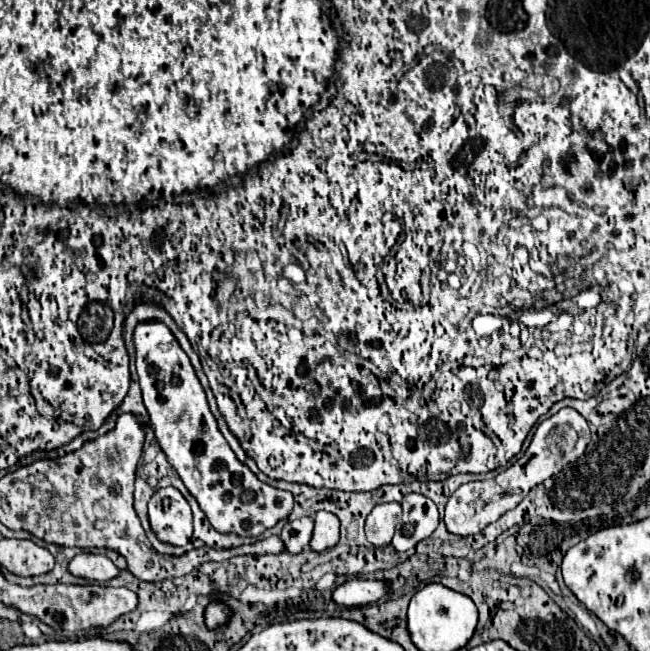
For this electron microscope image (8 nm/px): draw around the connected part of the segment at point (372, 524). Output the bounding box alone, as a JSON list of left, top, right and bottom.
[365,502,401,548]

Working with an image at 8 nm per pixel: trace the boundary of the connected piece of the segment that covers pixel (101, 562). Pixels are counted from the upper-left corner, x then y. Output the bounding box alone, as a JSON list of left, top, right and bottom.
[69,552,121,582]

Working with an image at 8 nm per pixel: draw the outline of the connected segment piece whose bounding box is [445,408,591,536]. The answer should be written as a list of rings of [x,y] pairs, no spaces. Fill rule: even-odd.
[[[563,408],[557,414],[553,414],[551,418],[543,420],[537,426],[533,442],[529,444],[525,454],[513,466],[499,472],[491,480],[467,482],[449,496],[447,506],[445,506],[447,530],[457,536],[479,534],[485,526],[499,520],[507,510],[513,510],[529,494],[529,490],[533,486],[541,484],[543,480],[551,478],[553,474],[559,474],[569,462],[575,462],[585,452],[589,440],[591,440],[591,434],[589,434],[587,420],[571,408]]]

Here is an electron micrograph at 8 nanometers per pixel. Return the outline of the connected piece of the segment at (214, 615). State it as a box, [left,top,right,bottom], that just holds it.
[205,602,229,628]

